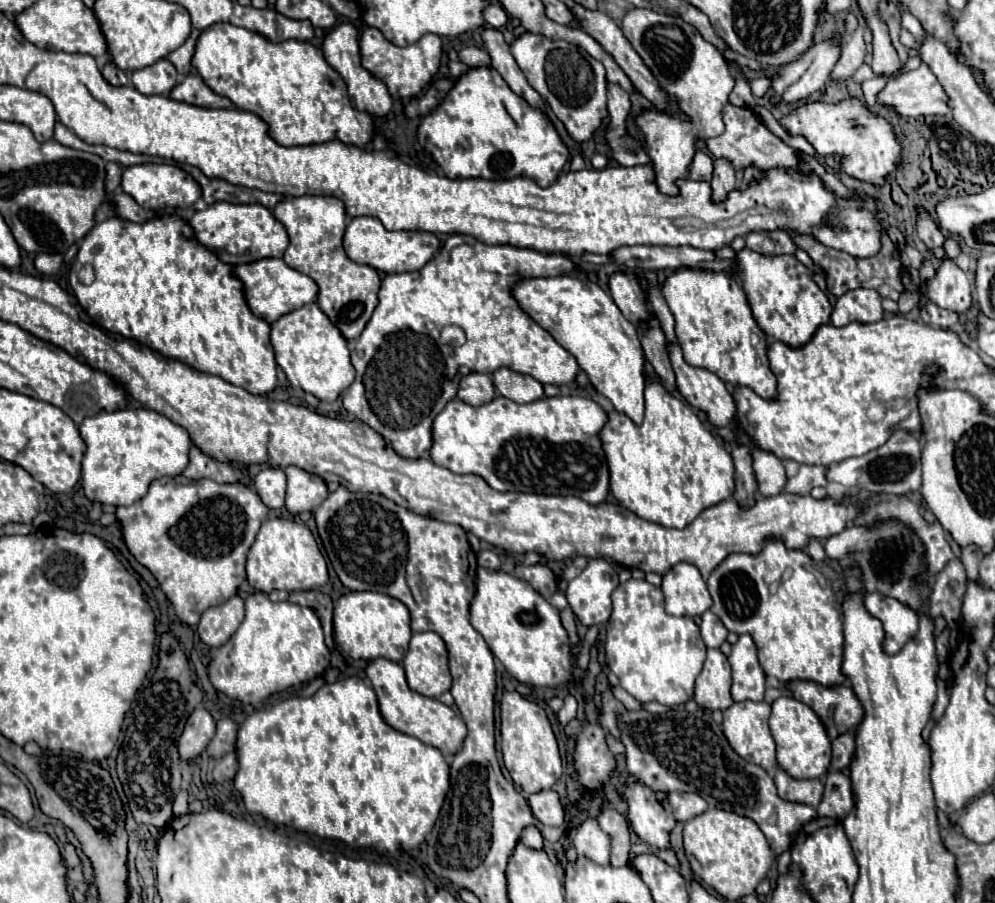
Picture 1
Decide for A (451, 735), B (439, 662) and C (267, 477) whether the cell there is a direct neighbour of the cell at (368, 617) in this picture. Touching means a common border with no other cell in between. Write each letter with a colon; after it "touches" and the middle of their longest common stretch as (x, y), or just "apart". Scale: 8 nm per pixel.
A: touches (385, 658)
B: touches (407, 648)
C: apart

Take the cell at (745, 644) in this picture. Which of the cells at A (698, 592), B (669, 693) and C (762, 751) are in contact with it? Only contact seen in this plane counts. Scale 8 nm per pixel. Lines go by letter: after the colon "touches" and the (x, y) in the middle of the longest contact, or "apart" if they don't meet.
A: apart
B: apart
C: touches (748, 700)

